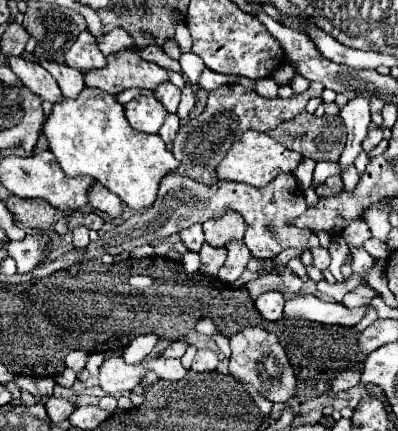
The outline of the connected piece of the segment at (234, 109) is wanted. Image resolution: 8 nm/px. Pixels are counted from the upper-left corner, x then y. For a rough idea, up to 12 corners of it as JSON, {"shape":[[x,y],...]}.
{"shape":[[243,85],[211,91],[205,111],[177,129],[175,173],[217,181],[239,133],[297,117],[325,87],[265,99]]}

